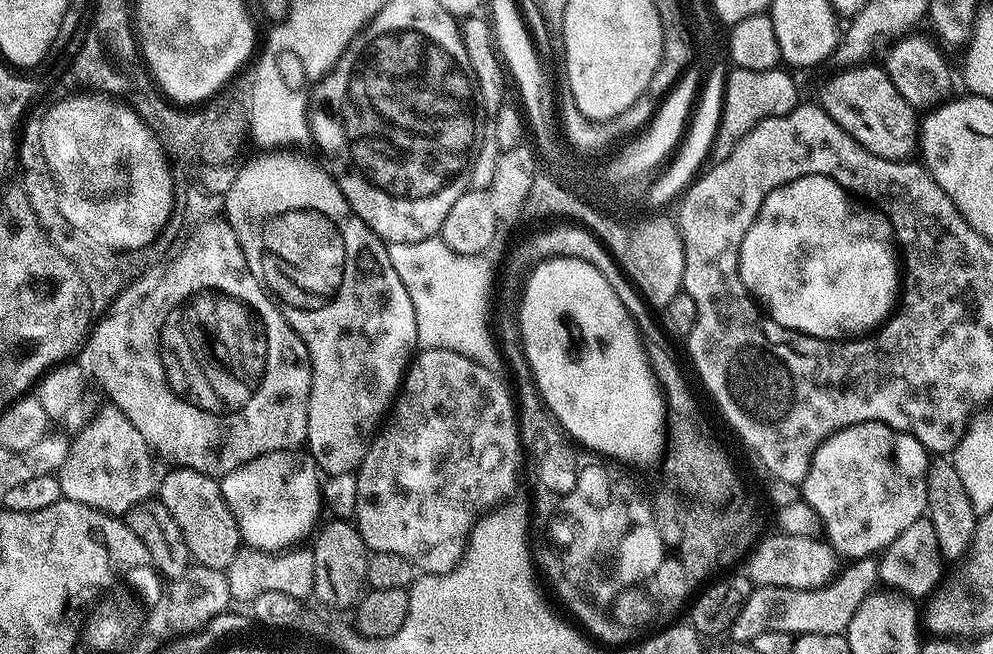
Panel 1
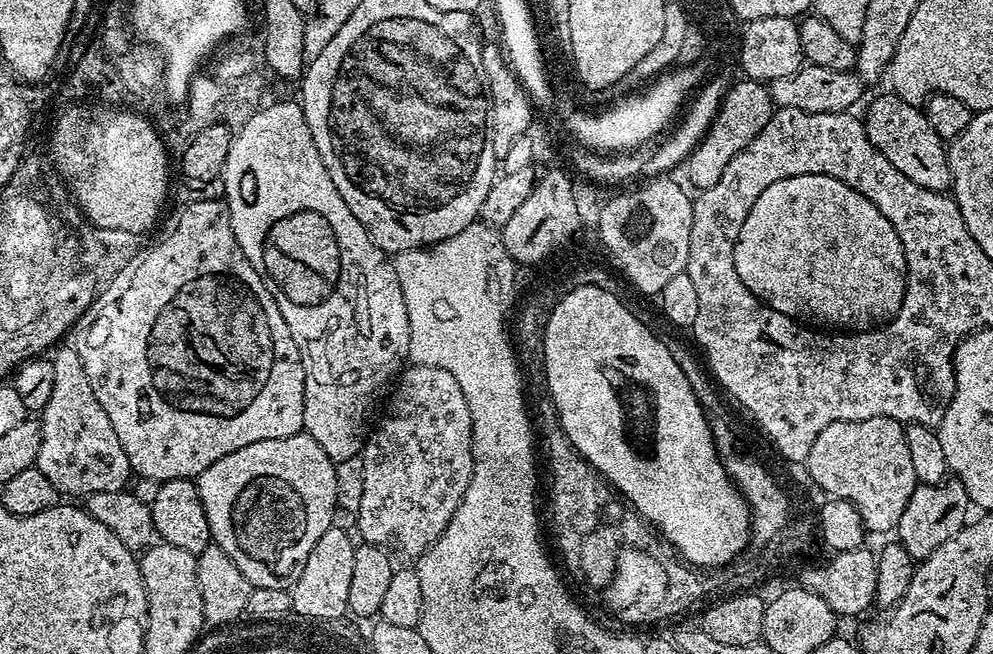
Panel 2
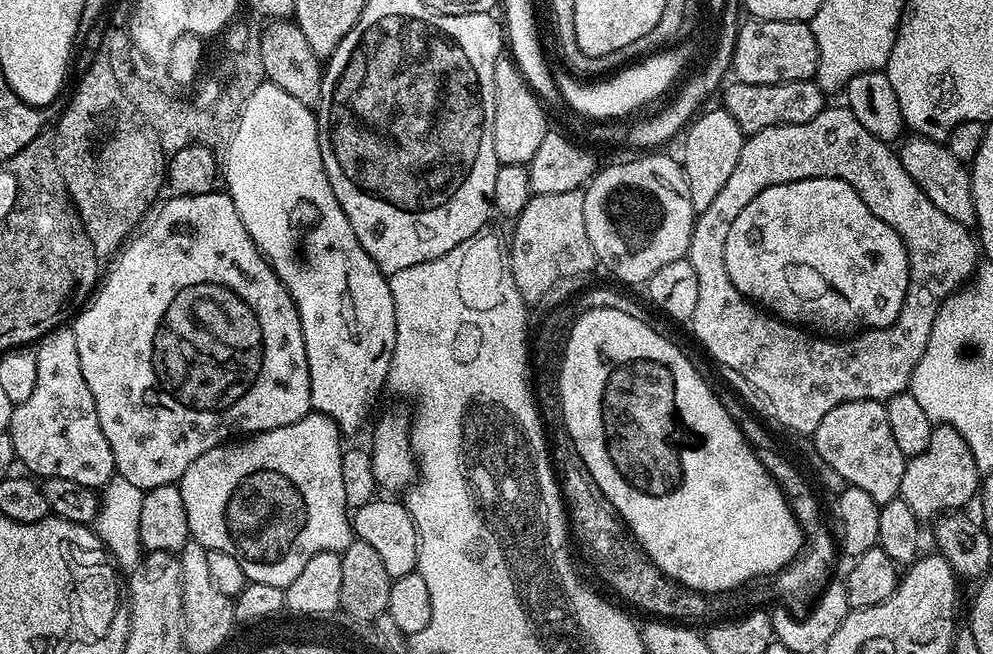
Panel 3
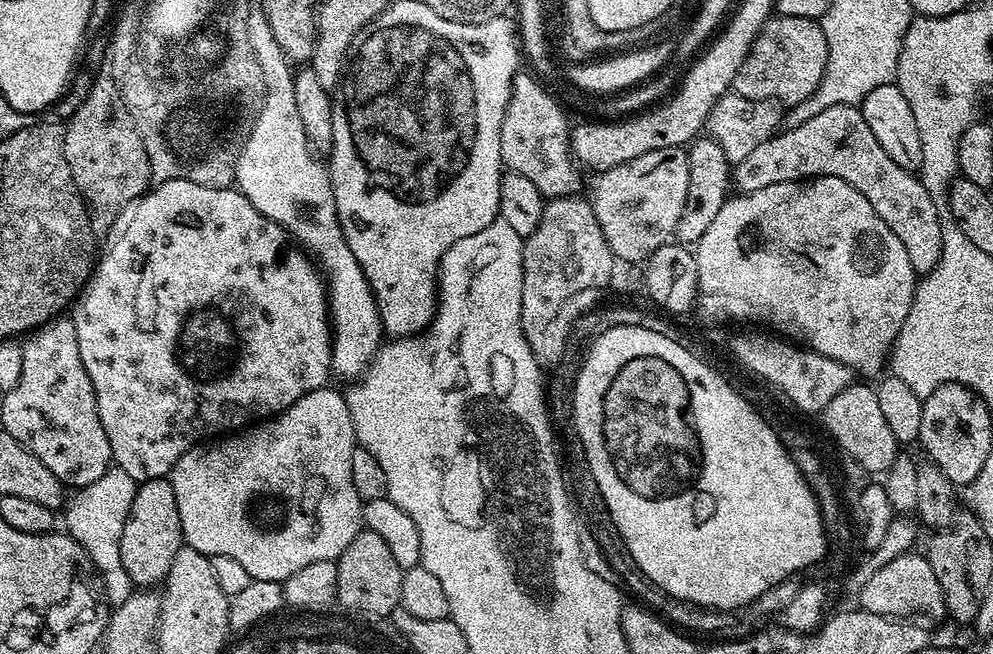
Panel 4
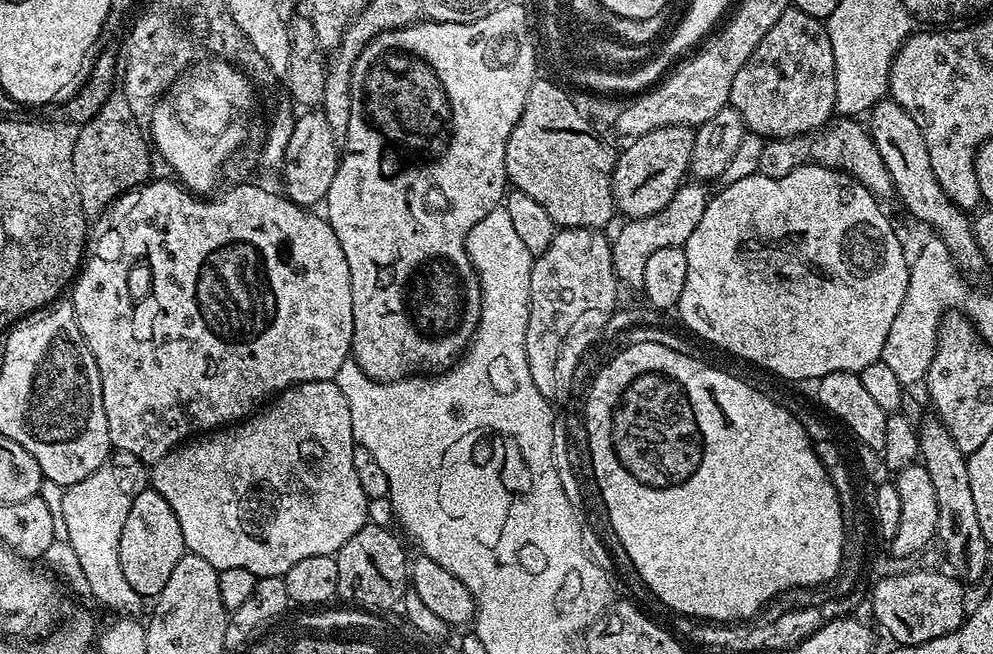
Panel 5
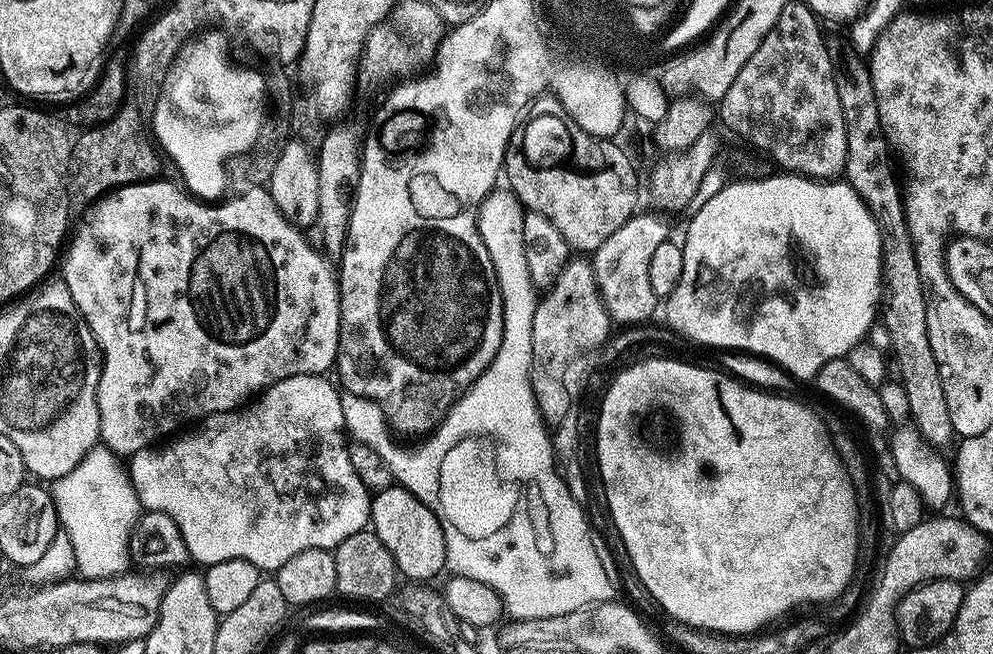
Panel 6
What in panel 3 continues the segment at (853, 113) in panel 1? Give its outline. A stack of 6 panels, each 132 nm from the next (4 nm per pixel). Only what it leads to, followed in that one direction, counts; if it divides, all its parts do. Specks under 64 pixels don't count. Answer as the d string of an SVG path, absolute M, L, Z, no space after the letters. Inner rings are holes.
M915 134L909 137L908 141L905 139L899 145L901 148L898 148L898 155L910 178L914 178L914 182L923 190L926 198L930 198L930 202L934 202L934 206L938 206L942 214L950 214L954 222L970 230L975 229L976 210L972 193L972 173L966 167L965 161L954 158L954 154L950 154L947 143Z

